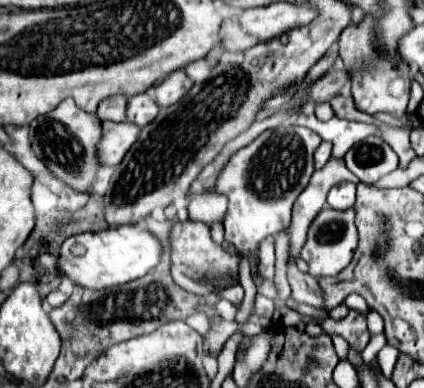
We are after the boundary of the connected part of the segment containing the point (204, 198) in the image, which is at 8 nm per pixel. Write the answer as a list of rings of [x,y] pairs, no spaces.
[[[202,192],[200,196],[192,198],[188,204],[190,220],[194,222],[206,222],[212,224],[216,220],[222,220],[226,214],[226,198],[222,194],[214,192]]]

